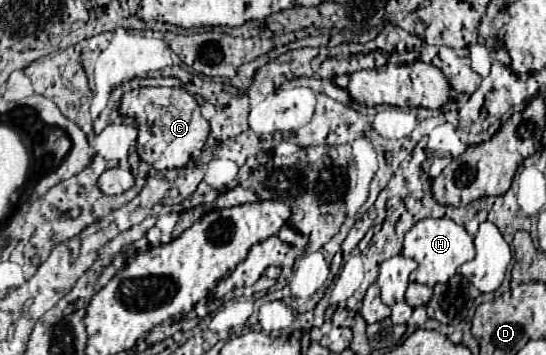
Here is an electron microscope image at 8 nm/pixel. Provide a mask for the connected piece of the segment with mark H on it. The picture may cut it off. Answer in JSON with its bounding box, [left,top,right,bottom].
[402,219,474,287]

